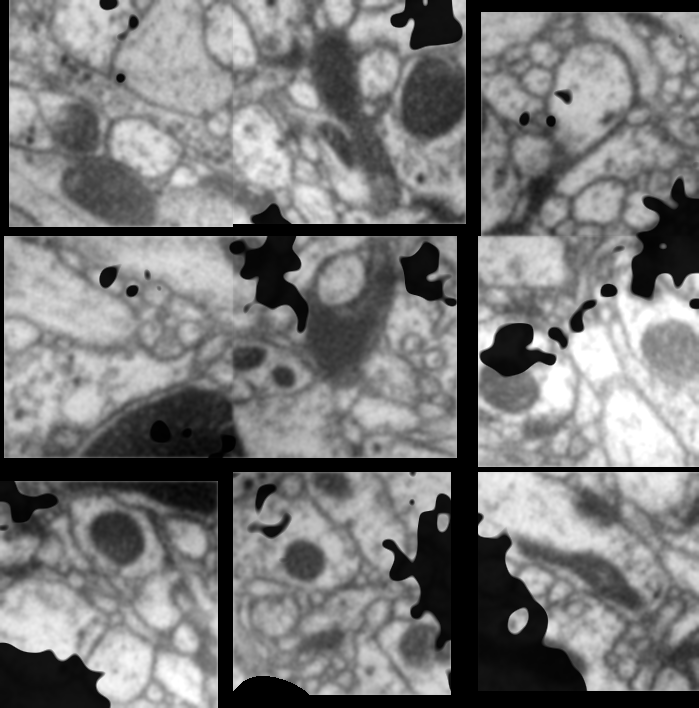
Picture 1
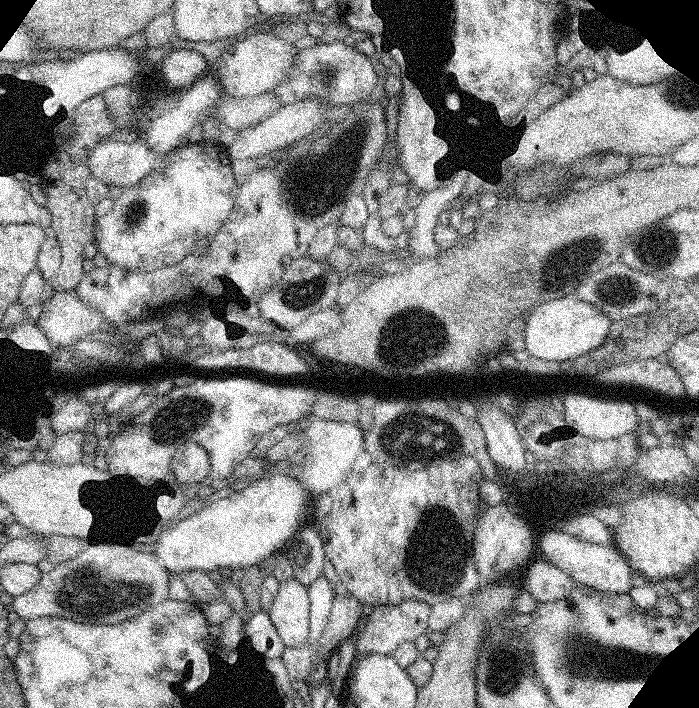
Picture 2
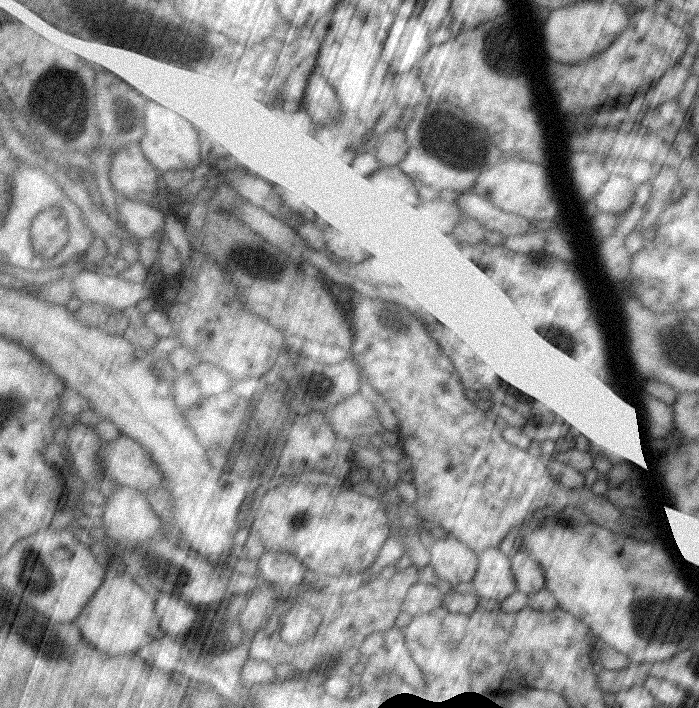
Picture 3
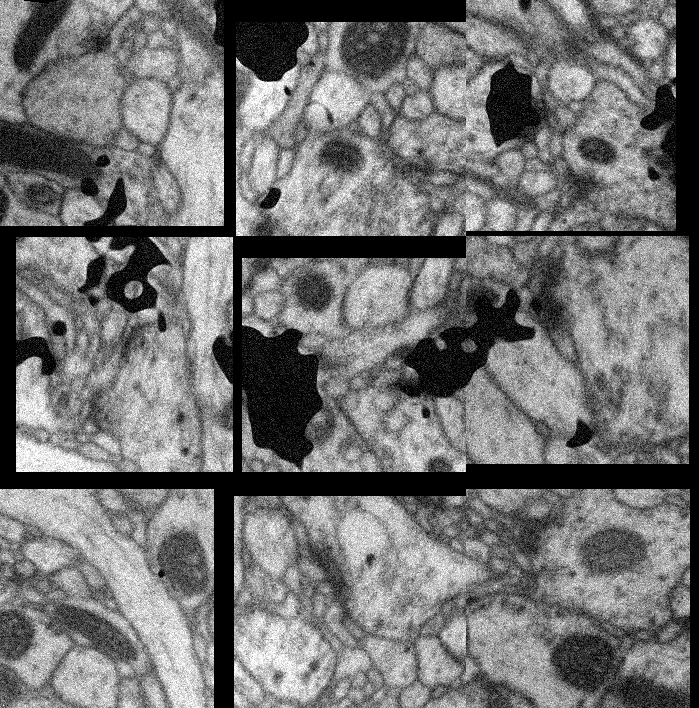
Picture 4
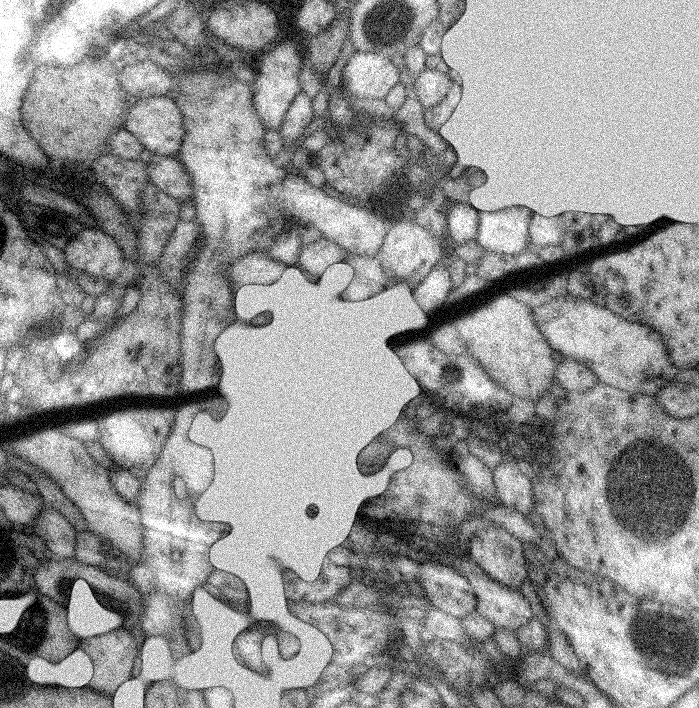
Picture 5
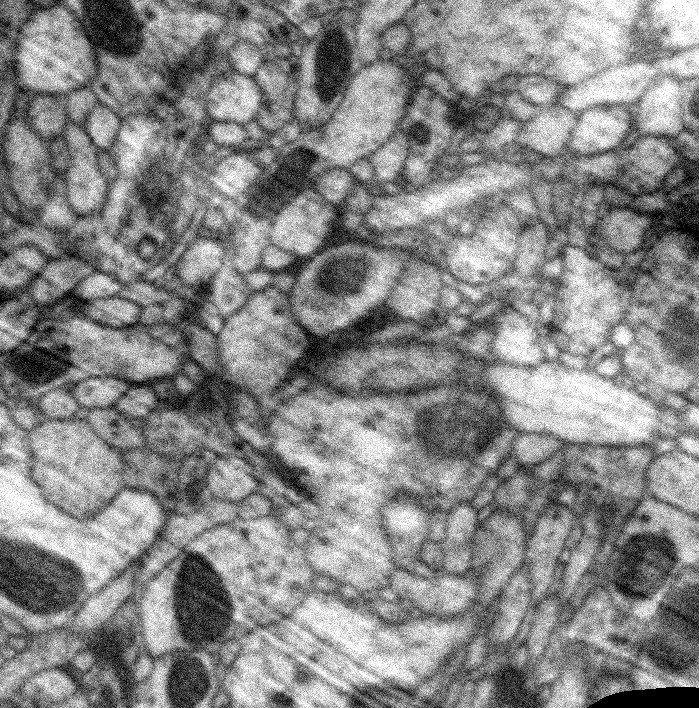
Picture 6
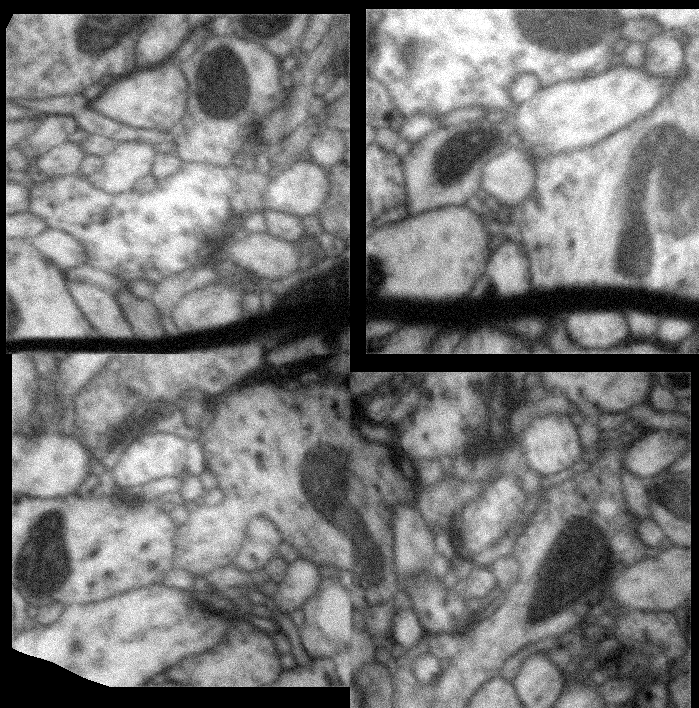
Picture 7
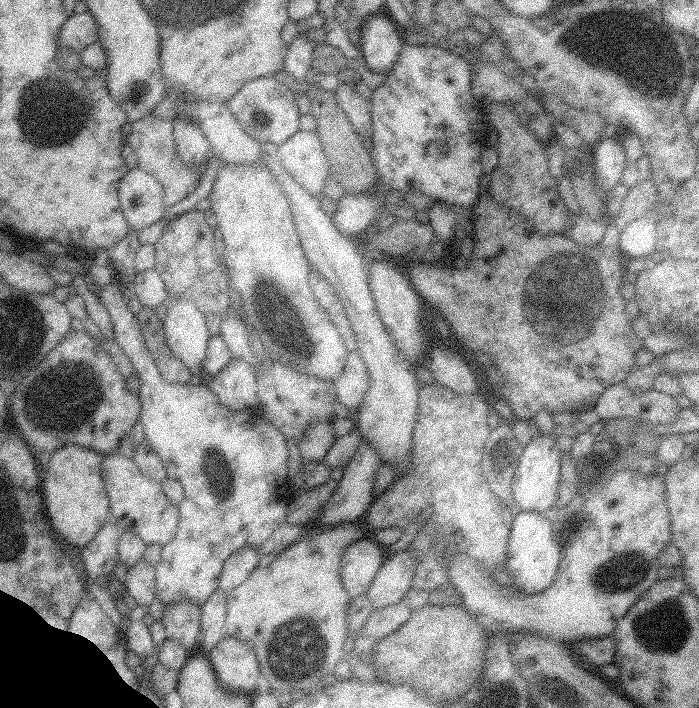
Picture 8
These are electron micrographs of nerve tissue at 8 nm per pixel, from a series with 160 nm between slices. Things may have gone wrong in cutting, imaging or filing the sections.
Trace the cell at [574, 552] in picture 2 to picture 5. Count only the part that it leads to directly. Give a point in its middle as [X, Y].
[278, 85]

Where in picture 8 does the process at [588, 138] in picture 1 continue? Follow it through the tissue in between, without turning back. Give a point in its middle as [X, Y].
[77, 503]

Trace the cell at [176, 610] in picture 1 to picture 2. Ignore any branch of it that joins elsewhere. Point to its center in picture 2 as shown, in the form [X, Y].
[256, 64]

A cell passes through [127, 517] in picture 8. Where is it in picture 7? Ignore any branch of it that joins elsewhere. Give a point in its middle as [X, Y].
[130, 161]

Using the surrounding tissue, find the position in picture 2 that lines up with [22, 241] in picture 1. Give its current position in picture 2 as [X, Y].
[570, 170]

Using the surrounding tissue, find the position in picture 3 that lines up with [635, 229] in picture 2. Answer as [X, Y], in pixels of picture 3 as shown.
[55, 124]

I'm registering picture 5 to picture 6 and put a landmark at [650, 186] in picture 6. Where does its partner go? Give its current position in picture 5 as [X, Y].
[438, 595]

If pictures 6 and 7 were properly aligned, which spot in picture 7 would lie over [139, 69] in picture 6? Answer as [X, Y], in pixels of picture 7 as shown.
[227, 138]

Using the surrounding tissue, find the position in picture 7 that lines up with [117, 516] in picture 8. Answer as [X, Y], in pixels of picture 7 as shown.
[114, 136]

